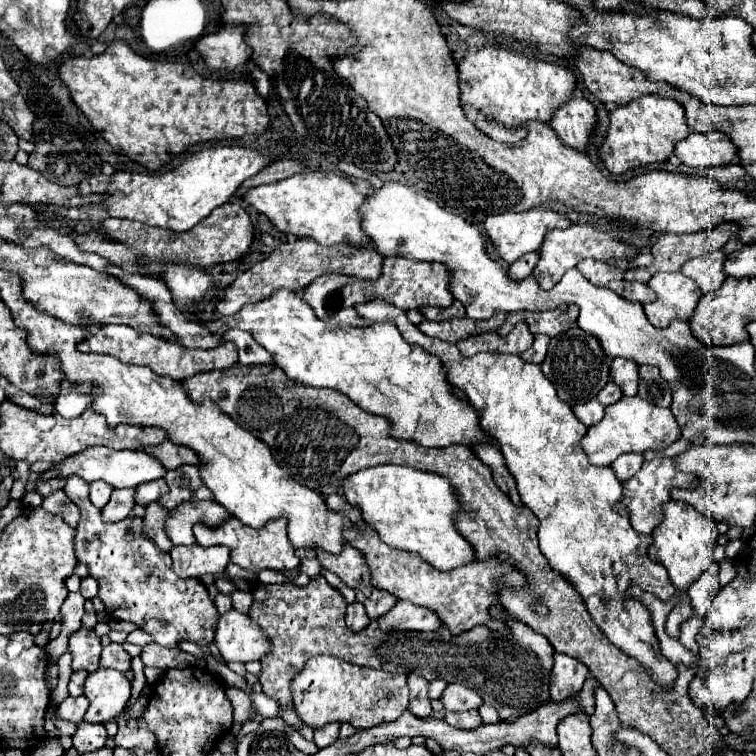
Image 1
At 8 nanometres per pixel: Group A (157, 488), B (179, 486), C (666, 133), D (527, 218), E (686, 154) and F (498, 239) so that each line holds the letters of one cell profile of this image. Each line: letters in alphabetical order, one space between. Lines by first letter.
A
B
C
D F
E

